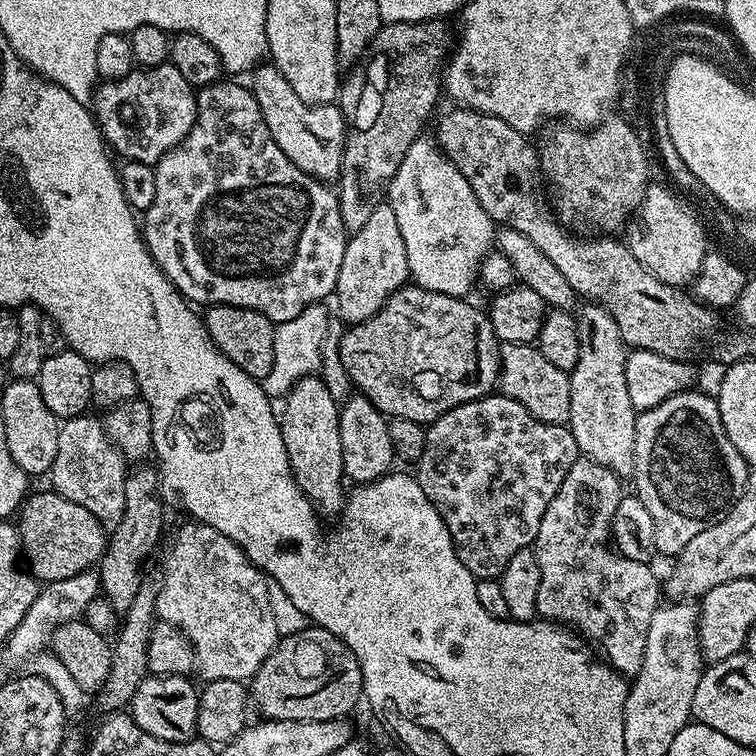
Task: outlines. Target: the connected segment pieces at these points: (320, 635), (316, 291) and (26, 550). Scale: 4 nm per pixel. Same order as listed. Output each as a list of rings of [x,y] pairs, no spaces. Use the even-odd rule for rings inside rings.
[[[315,626],[283,637],[250,681],[251,703],[269,720],[338,720],[355,710],[363,694],[358,658],[334,634]]]
[[[217,82],[199,89],[196,92],[196,121],[186,134],[186,138],[178,146],[171,148],[156,165],[154,178],[154,202],[150,202],[148,211],[142,216],[142,235],[148,245],[157,267],[165,278],[193,305],[211,306],[213,304],[229,304],[239,308],[258,310],[271,320],[273,325],[290,322],[290,318],[298,318],[308,304],[327,301],[336,291],[338,270],[342,270],[342,254],[346,254],[349,233],[342,222],[340,203],[335,191],[325,181],[306,174],[278,150],[278,142],[270,138],[270,130],[266,130],[266,118],[262,118],[262,110],[258,110],[258,102],[252,97],[251,87],[240,84],[224,84]]]
[[[55,490],[47,491],[33,491],[25,499],[18,512],[18,517],[20,516],[20,520],[18,519],[20,550],[26,561],[27,571],[31,572],[40,582],[72,578],[74,574],[89,571],[93,566],[99,565],[106,543],[106,529],[98,518],[94,518],[94,514],[90,514],[90,510],[78,506],[78,502],[70,502],[70,498],[62,498]]]

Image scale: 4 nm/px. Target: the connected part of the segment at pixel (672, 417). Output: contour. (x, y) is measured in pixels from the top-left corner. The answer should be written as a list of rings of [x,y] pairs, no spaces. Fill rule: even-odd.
[[[689,390],[679,392],[666,402],[658,402],[650,410],[639,413],[634,430],[634,470],[631,479],[636,480],[635,496],[646,506],[650,518],[654,521],[654,542],[661,557],[679,556],[686,542],[691,542],[706,526],[714,526],[738,502],[742,490],[748,481],[750,466],[738,454],[734,442],[722,426],[722,418],[716,409],[715,395]]]

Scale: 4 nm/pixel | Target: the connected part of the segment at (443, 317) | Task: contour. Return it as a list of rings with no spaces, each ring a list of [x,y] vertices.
[[[411,282],[399,288],[370,319],[362,324],[351,325],[340,340],[342,366],[346,368],[346,374],[352,380],[353,385],[379,412],[383,412],[385,417],[396,417],[410,422],[418,422],[425,426],[433,424],[442,414],[454,410],[454,406],[462,406],[466,402],[480,400],[482,397],[489,395],[497,387],[500,378],[500,344],[492,329],[492,323],[488,320],[487,311],[483,307],[475,308],[474,305],[467,304],[468,302],[467,299],[458,296],[447,296],[446,294],[438,294],[434,290],[420,288]]]

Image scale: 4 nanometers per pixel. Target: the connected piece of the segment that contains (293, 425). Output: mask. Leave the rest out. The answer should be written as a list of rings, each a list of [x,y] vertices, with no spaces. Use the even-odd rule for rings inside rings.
[[[313,374],[302,378],[283,397],[284,412],[279,413],[278,419],[282,430],[282,442],[286,442],[286,454],[290,458],[290,470],[304,492],[304,497],[311,502],[317,513],[335,517],[346,503],[346,487],[344,467],[342,466],[342,438],[338,438],[338,422],[340,421],[341,405],[331,397],[330,390],[326,390],[326,382]]]

